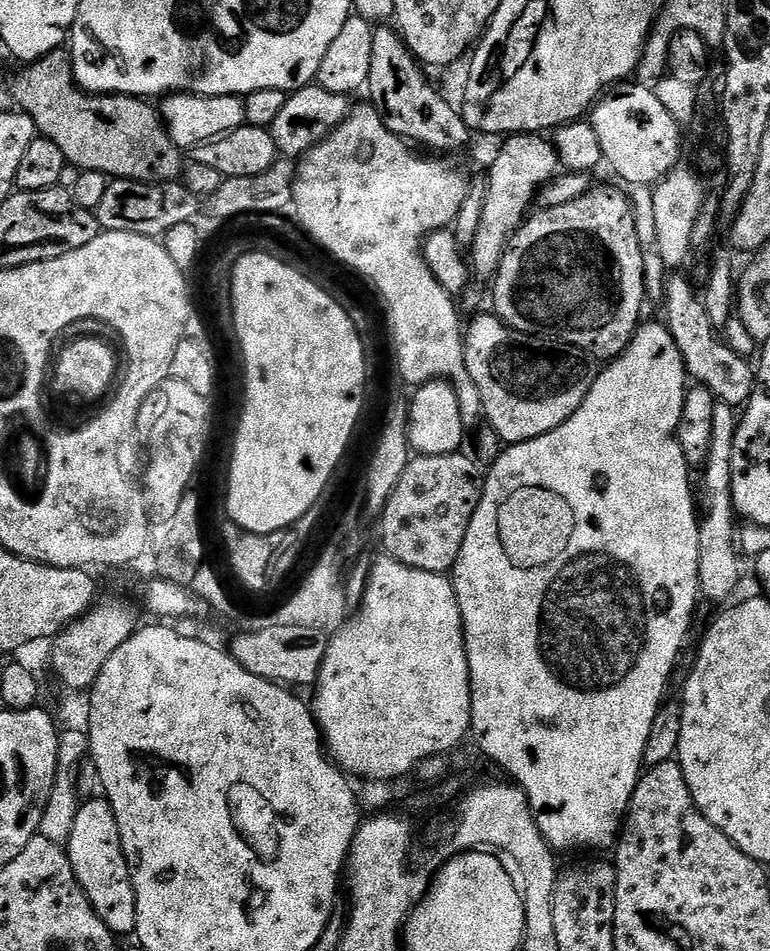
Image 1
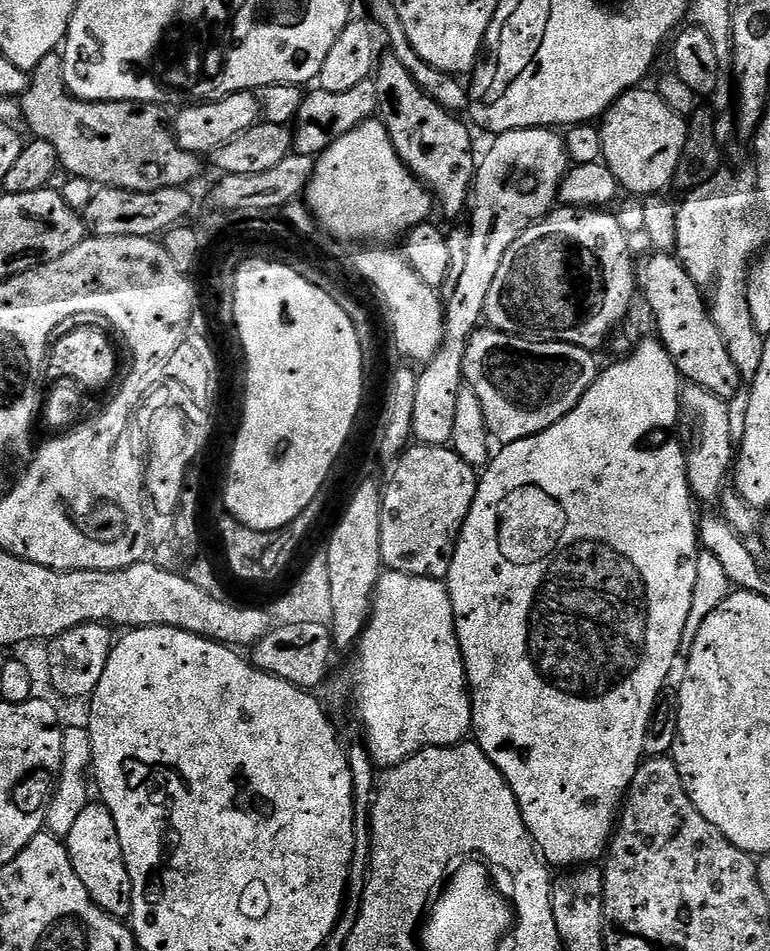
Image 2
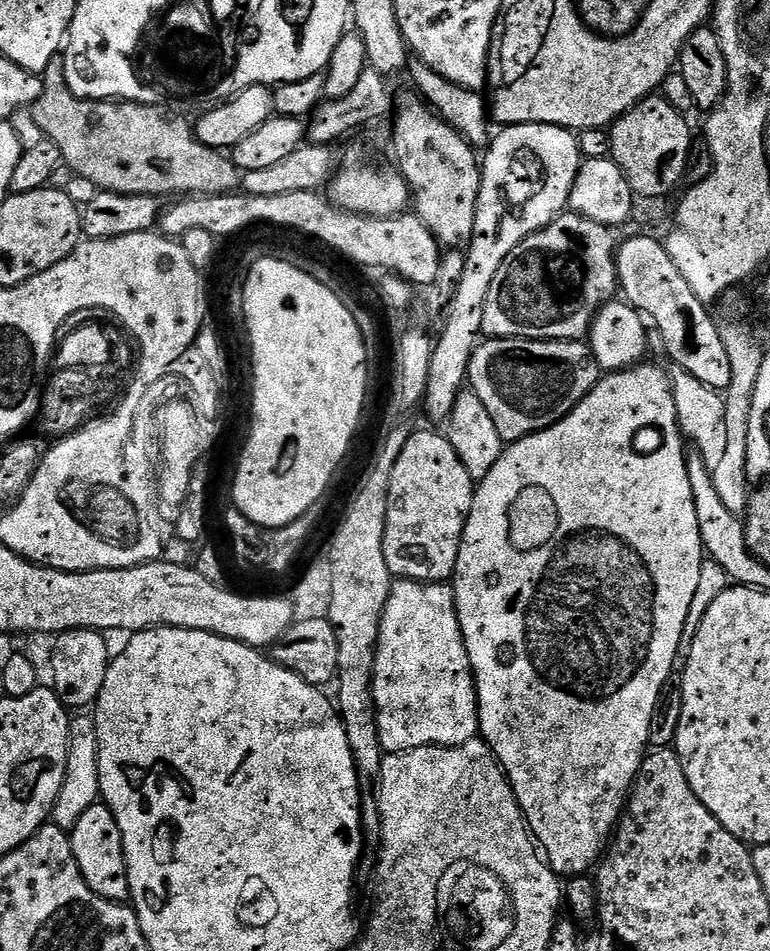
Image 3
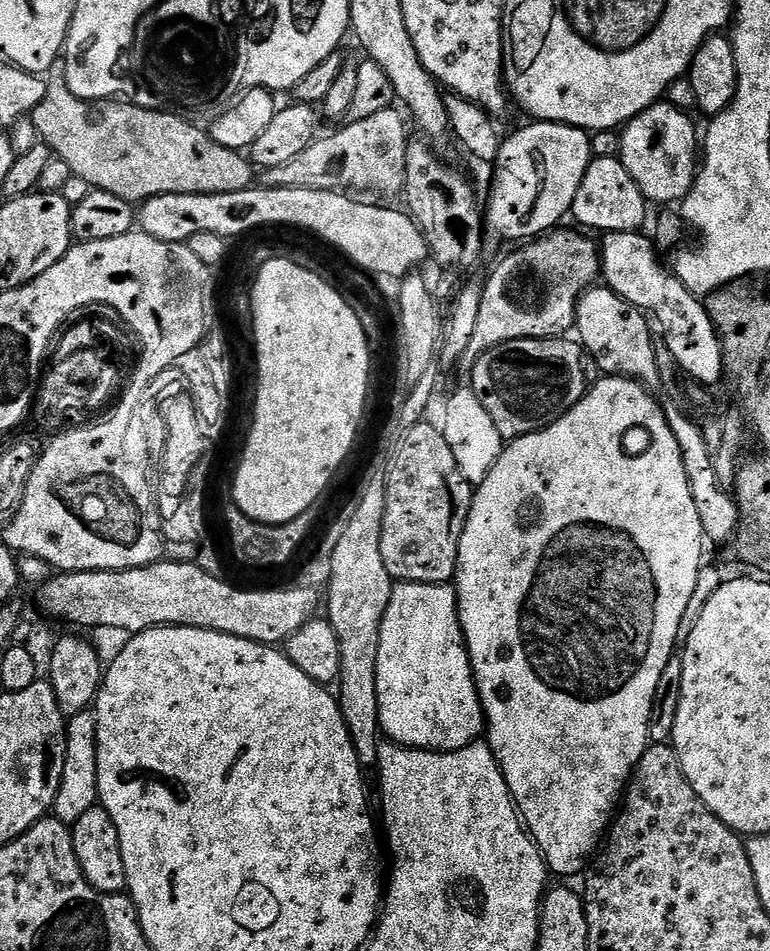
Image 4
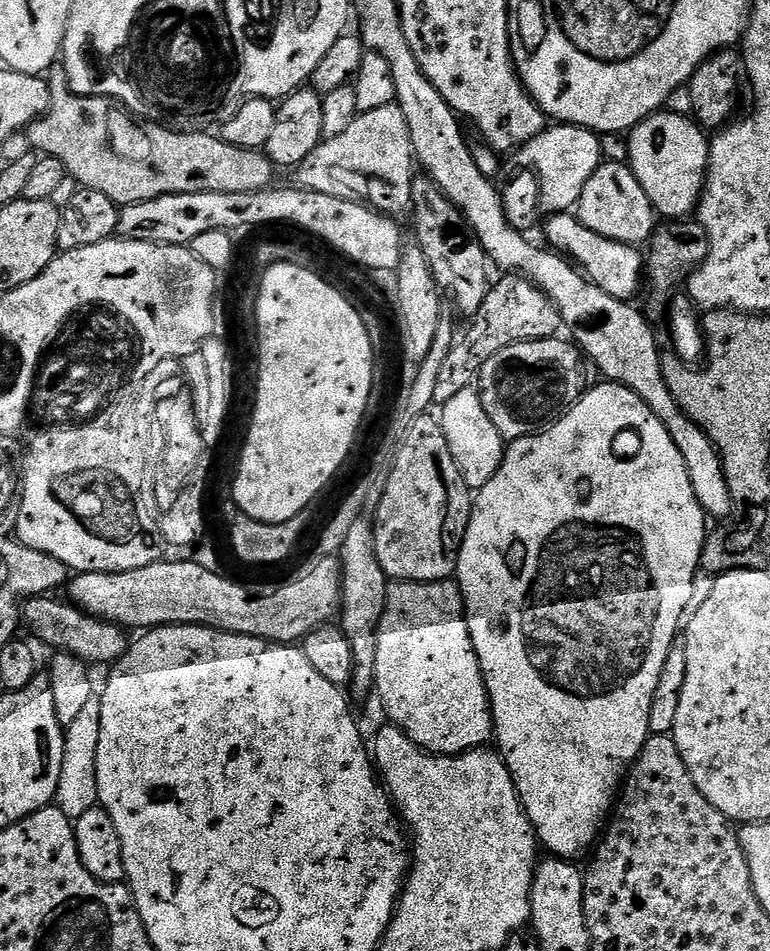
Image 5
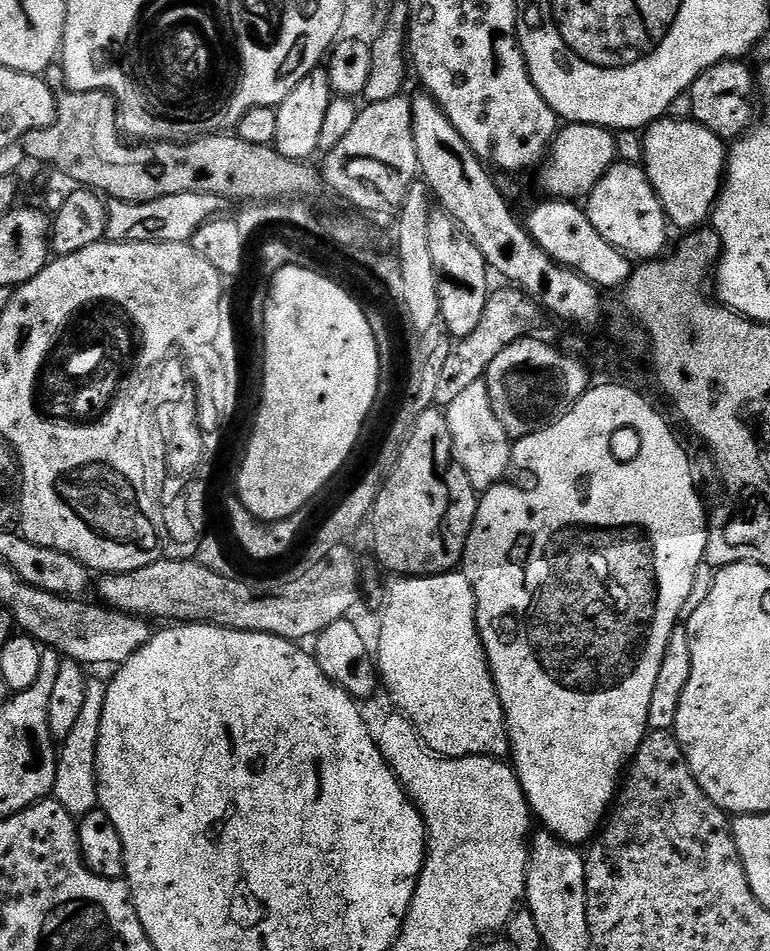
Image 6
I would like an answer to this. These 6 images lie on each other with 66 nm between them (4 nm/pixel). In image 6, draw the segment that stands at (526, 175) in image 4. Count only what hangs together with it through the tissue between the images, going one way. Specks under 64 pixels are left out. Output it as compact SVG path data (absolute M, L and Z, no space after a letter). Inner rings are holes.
M568 124L558 135L540 172L540 188L548 198L575 201L587 197L592 188L617 163L616 137L607 128L593 124Z

